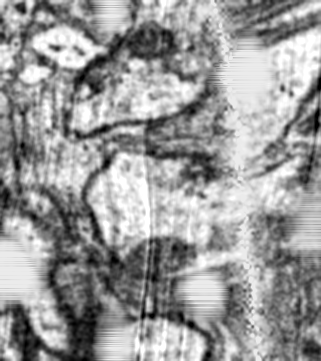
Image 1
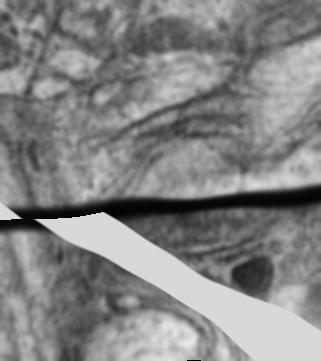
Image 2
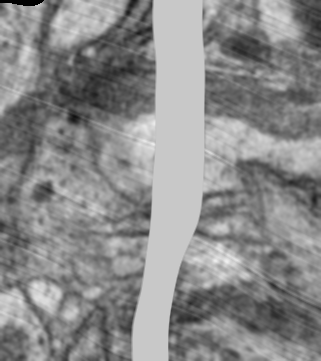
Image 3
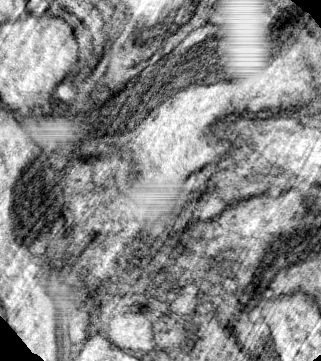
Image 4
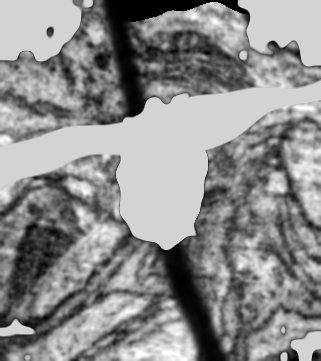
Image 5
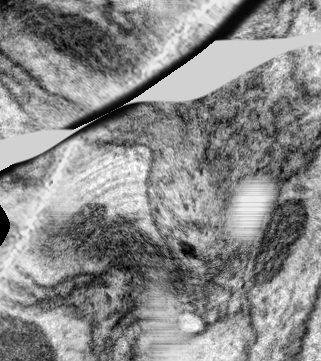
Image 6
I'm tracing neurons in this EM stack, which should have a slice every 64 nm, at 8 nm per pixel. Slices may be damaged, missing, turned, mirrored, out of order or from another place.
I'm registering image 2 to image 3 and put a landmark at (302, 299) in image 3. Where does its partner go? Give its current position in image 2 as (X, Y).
(265, 64)

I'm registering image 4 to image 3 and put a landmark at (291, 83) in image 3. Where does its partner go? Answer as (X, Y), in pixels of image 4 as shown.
(203, 27)

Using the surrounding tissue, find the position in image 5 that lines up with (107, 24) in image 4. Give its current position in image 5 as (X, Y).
(309, 292)

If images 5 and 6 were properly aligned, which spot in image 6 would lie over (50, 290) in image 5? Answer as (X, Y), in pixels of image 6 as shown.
(41, 52)

